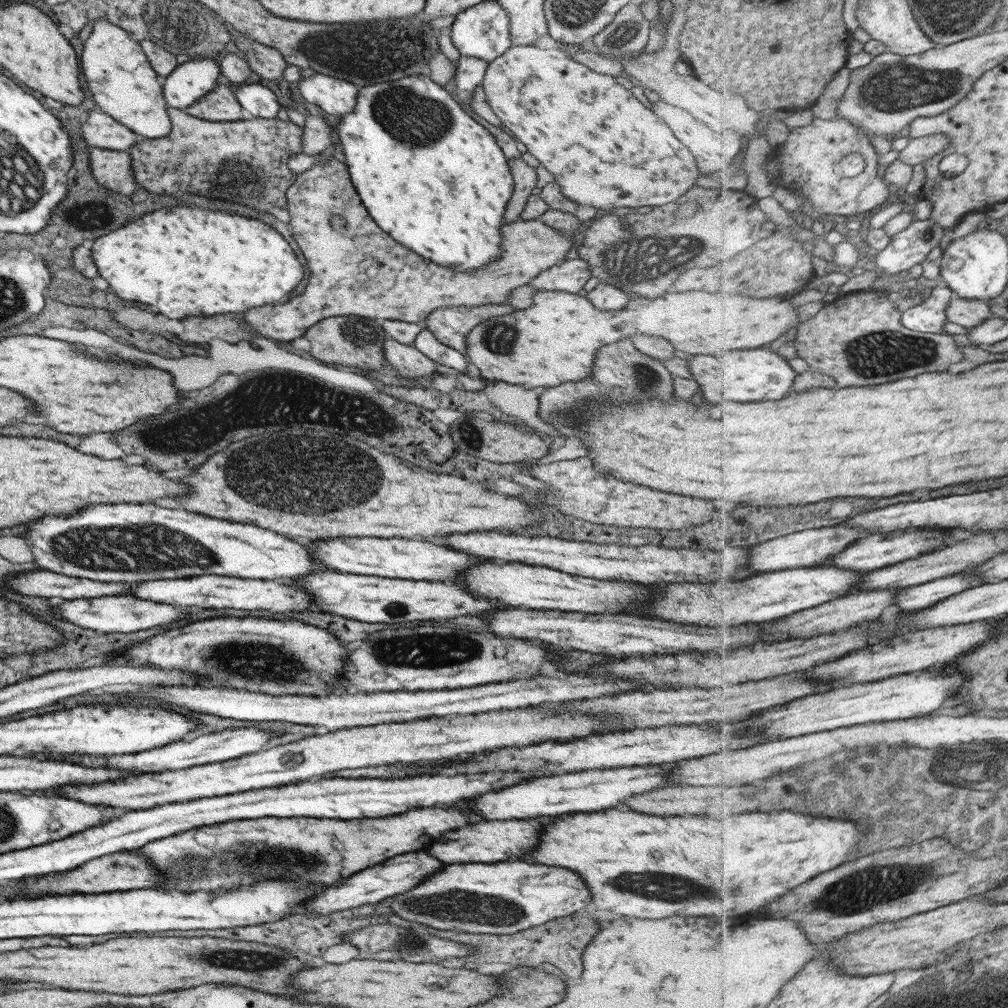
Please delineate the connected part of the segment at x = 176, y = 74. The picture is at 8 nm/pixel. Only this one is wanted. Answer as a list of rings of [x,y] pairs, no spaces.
[[[201,57],[179,64],[163,83],[163,95],[174,108],[188,108],[223,81],[220,65]]]

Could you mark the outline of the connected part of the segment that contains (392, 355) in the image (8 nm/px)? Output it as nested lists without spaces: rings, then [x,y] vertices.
[[[386,337],[383,344],[386,360],[400,370],[404,378],[420,378],[435,372],[452,372],[450,368],[434,362],[429,356],[420,352],[414,345],[407,345]]]

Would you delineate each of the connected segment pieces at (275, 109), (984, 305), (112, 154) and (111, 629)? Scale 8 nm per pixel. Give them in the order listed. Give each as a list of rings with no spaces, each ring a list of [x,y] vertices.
[[[244,84],[234,91],[246,117],[276,119],[281,106],[272,90],[260,84]]]
[[[955,296],[947,316],[950,322],[960,324],[970,331],[995,315],[991,304],[988,304],[986,300],[972,300]]]
[[[91,147],[90,154],[93,177],[101,185],[121,195],[132,194],[139,188],[133,173],[133,160],[129,150],[111,151]]]
[[[130,595],[105,596],[100,598],[84,598],[84,600],[64,600],[54,608],[56,618],[64,618],[80,628],[88,628],[94,632],[102,632],[102,636],[114,636],[117,632],[136,632],[168,624],[189,614],[193,609],[178,607],[163,602],[150,602]]]

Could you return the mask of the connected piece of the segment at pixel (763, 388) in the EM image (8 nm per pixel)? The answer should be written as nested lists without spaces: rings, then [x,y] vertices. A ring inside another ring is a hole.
[[[758,348],[756,352],[732,352],[722,356],[694,356],[687,361],[694,380],[700,384],[706,400],[710,404],[718,402],[762,402],[762,400],[782,400],[786,398],[794,382],[800,377],[783,354],[770,348]]]

